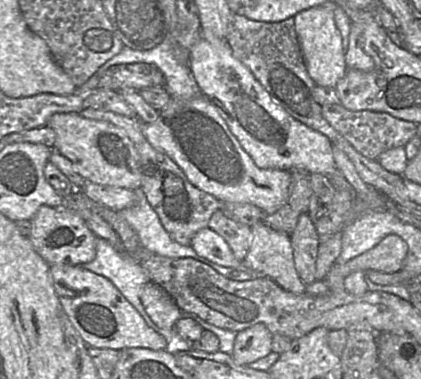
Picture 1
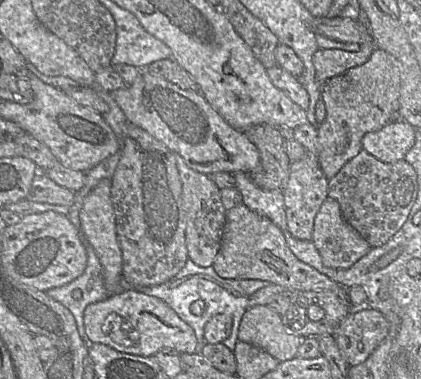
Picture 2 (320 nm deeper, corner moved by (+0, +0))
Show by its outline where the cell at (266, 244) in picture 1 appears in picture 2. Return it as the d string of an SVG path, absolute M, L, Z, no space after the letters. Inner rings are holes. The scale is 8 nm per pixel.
M238 171L232 174L243 203L257 214L270 219L281 230L287 229L283 190L261 189L252 181L249 173Z

